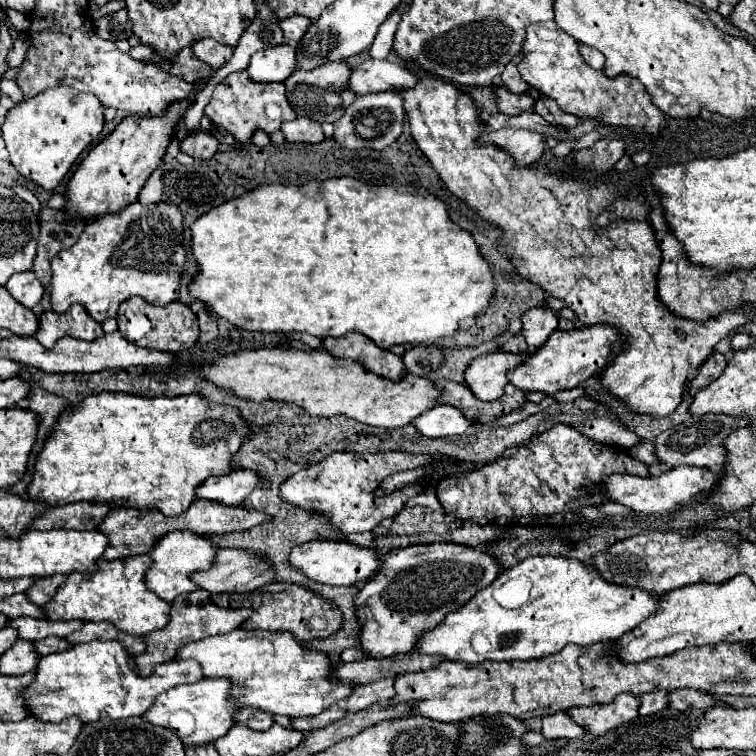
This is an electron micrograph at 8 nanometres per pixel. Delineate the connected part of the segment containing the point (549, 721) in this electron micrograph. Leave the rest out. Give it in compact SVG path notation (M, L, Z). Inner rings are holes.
M560 711L560 713L554 713L554 715L548 715L542 719L542 727L540 727L540 733L546 737L546 739L574 739L574 737L580 737L584 735L584 727L576 725L576 721L568 719L566 711Z

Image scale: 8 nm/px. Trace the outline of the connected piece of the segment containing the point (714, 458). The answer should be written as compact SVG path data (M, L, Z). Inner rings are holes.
M702 415L694 417L694 421L684 421L680 425L670 427L668 431L660 433L654 441L656 445L656 457L666 467L678 467L678 465L694 465L704 467L712 471L720 471L724 463L724 447L722 441L738 427L746 425L744 419L738 417L726 417L726 415ZM696 421L696 423L694 423Z

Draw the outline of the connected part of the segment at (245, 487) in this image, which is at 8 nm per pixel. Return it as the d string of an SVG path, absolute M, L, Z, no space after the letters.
M234 469L228 475L208 477L204 485L198 485L196 497L220 501L222 505L240 505L242 499L246 499L254 491L254 487L258 487L258 483L260 479L254 471Z

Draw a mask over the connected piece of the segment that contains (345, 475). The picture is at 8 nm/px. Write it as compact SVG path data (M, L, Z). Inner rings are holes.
M390 451L390 453L332 453L324 461L302 469L288 477L280 485L280 499L286 503L292 503L296 507L302 507L306 511L324 513L332 525L336 525L342 533L364 533L372 531L382 523L382 519L390 519L398 515L406 501L414 497L414 485L398 489L396 493L376 497L374 491L380 487L384 473L398 473L418 467L428 467L438 457L430 455L412 455L402 451Z

